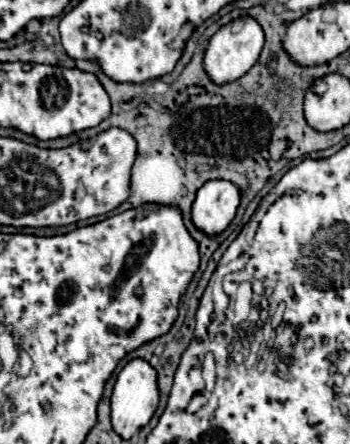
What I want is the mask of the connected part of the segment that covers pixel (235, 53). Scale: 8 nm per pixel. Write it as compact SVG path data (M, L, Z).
M245 16L245 18L237 18L229 24L225 24L219 32L215 32L209 40L209 46L205 50L205 72L209 76L211 82L215 84L227 84L227 82L235 82L237 78L241 78L259 58L259 52L263 50L263 30L259 26L257 20Z

